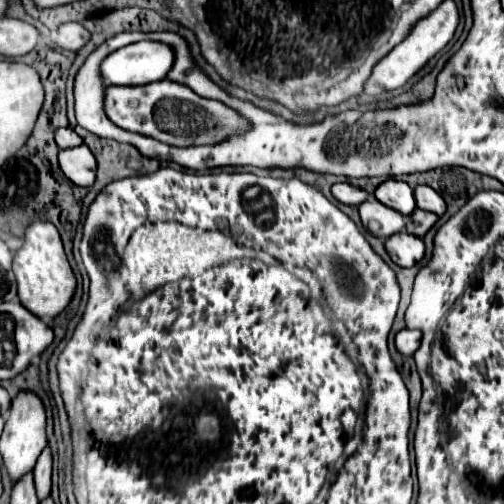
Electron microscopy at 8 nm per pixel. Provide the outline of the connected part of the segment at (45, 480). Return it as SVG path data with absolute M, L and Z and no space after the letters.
M45 448L43 454L39 456L39 462L33 470L33 480L35 480L35 490L37 490L37 500L45 500L51 494L51 450Z

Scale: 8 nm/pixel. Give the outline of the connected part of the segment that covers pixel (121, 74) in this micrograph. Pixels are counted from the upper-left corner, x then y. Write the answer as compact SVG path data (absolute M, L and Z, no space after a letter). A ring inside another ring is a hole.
M137 42L111 52L101 62L106 86L137 86L163 80L171 68L171 48L161 42Z

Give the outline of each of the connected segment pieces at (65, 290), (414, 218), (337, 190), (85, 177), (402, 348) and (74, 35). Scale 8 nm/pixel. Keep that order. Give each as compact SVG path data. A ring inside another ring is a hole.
M29 222L23 236L23 246L13 254L13 272L17 280L17 296L21 304L39 316L43 322L51 322L71 300L75 292L75 276L63 252L61 236L51 222Z
M415 208L411 212L409 220L407 220L407 232L423 238L435 222L437 222L437 216L435 214L431 214L427 210L421 210L421 208Z
M343 182L343 184L333 184L333 196L343 202L343 204L363 204L365 200L371 200L373 196L357 186L351 186L349 182Z
M85 144L59 150L59 166L77 186L91 186L95 182L95 156Z
M403 328L403 330L397 332L397 336L395 336L395 346L397 346L397 350L399 350L401 354L411 356L411 354L419 348L421 336L423 336L421 330L409 330L409 328Z
M67 22L67 24L61 24L59 26L59 38L57 38L57 44L65 50L79 50L87 40L89 40L89 32L77 24L77 22Z

